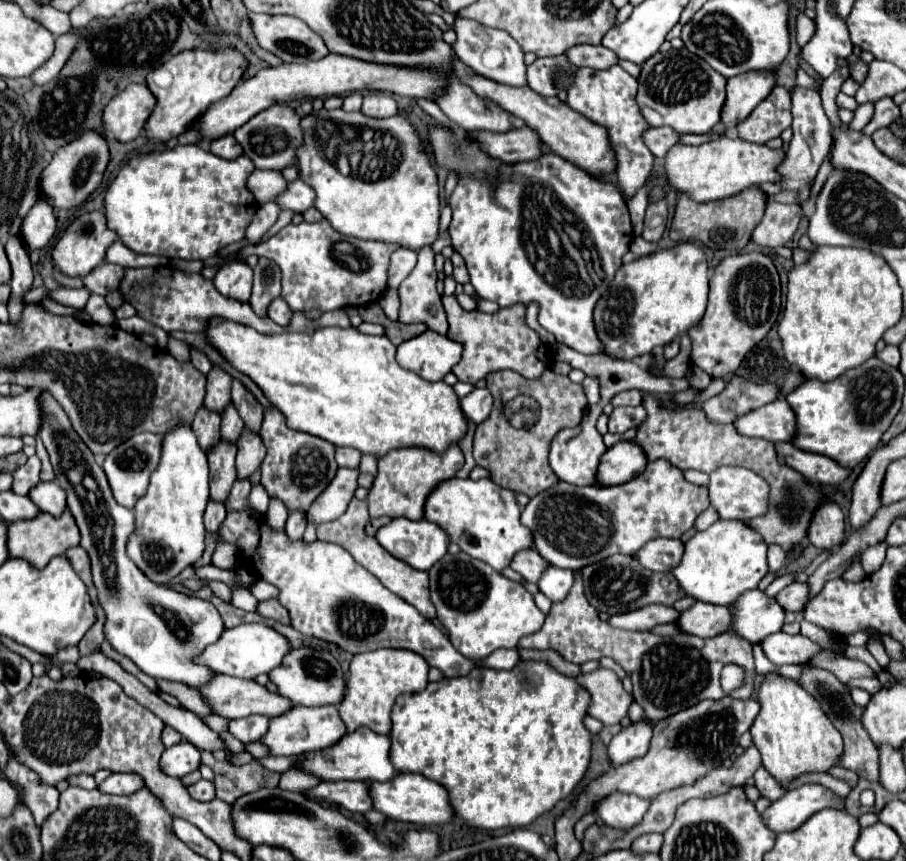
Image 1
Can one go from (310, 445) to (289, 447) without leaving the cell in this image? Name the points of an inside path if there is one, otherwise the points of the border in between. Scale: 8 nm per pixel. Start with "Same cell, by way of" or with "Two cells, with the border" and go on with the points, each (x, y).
Same cell, by way of (302, 439)

